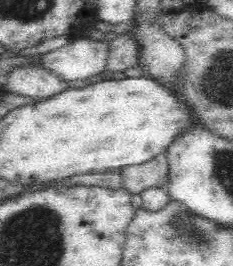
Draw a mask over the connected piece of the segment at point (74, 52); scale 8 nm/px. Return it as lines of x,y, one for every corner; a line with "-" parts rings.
77,38
77,41
69,43
54,51
33,57
30,64
21,67
38,67
59,75
63,80
87,81
105,67
108,53
107,45
102,41
94,41
92,38

